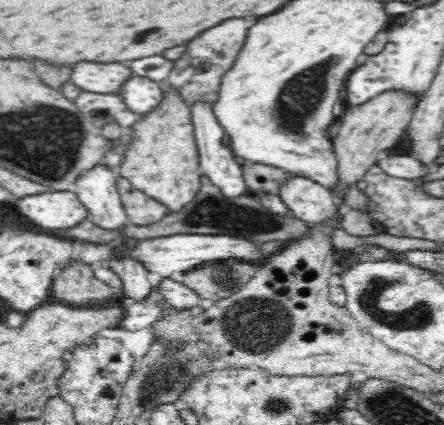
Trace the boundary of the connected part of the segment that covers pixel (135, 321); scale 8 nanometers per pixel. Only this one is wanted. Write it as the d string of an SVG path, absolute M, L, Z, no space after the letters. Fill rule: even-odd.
M154 288L154 291L150 293L150 297L142 303L134 303L130 309L125 312L124 317L118 327L126 331L138 331L139 329L152 327L163 310L168 306L158 288Z

